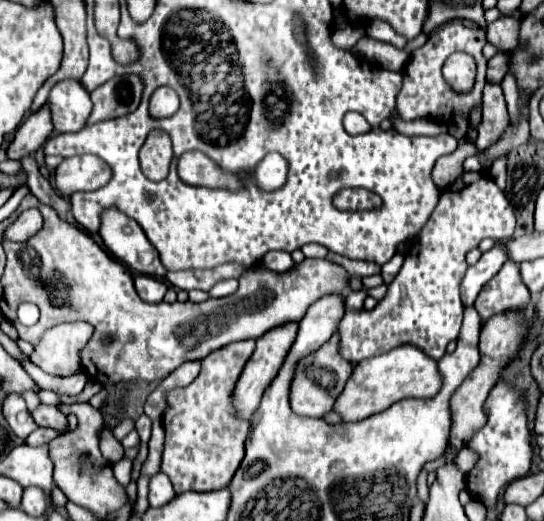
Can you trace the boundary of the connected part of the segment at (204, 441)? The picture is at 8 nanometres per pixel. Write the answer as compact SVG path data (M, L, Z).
M239 341L239 343L229 343L217 351L213 351L209 357L201 361L201 373L197 379L187 385L173 389L167 395L167 409L163 413L163 427L165 427L165 449L163 449L163 463L161 471L169 475L175 493L185 493L185 491L215 491L223 489L231 483L231 477L235 475L245 451L243 443L249 433L249 421L239 421L235 417L235 409L231 407L231 391L239 379L239 373L243 371L243 365L247 359L253 355L255 341Z

